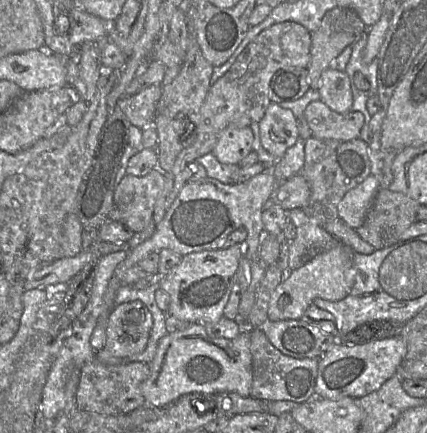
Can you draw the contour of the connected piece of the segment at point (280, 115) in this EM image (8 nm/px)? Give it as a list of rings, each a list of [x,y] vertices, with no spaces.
[[[272,101],[258,125],[263,147],[276,160],[280,159],[299,137],[293,112]]]

